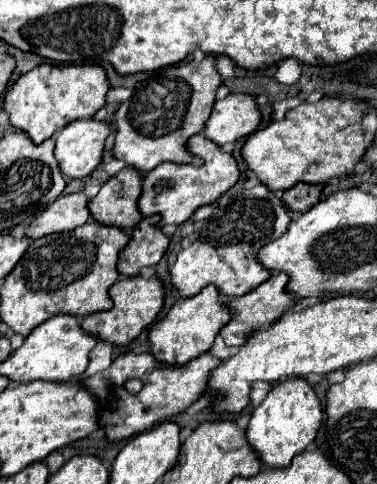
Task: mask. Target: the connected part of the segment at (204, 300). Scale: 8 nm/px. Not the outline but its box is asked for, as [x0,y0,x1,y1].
[149,286,231,366]

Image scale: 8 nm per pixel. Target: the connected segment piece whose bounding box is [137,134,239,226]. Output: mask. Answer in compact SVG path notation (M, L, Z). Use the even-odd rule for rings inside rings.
M195 134L187 140L187 150L203 160L201 166L195 164L159 164L151 172L143 176L141 196L137 200L141 216L153 216L159 214L161 222L165 224L183 224L199 206L213 204L223 192L227 192L239 178L237 162L231 154L221 152L217 144L211 144L203 134Z

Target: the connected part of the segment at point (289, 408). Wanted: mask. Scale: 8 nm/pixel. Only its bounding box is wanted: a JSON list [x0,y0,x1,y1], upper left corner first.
[245,378,323,468]

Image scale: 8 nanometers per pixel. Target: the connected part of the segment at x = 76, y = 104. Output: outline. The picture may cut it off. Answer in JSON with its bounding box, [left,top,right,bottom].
[3,64,109,144]

